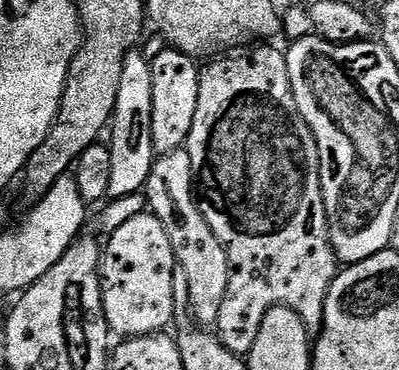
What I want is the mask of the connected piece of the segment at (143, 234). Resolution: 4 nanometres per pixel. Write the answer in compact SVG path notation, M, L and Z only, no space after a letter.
M147 211L128 219L124 227L109 234L102 250L102 310L111 334L119 338L143 337L160 333L176 317L174 307L174 271L176 262L168 231Z

